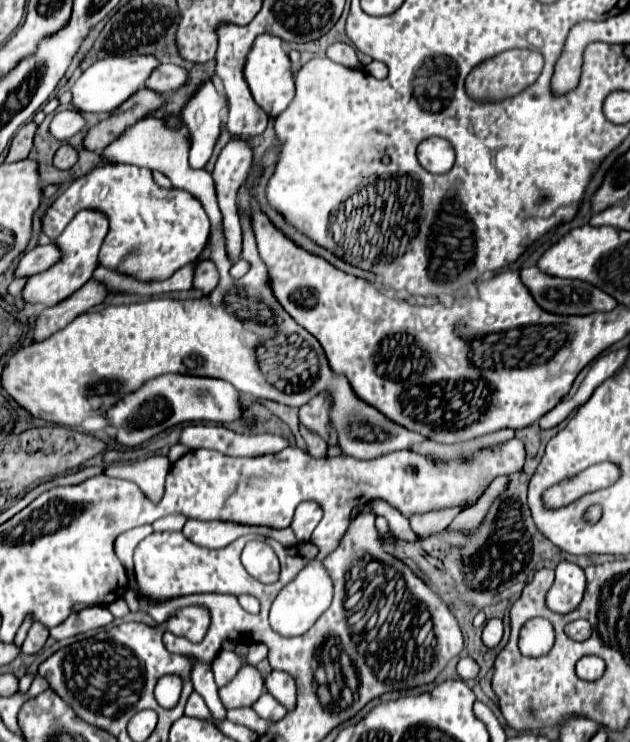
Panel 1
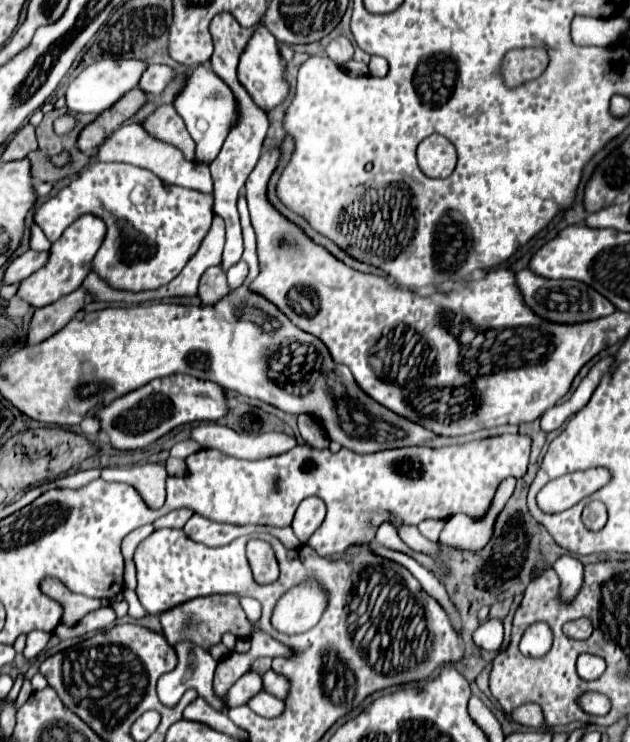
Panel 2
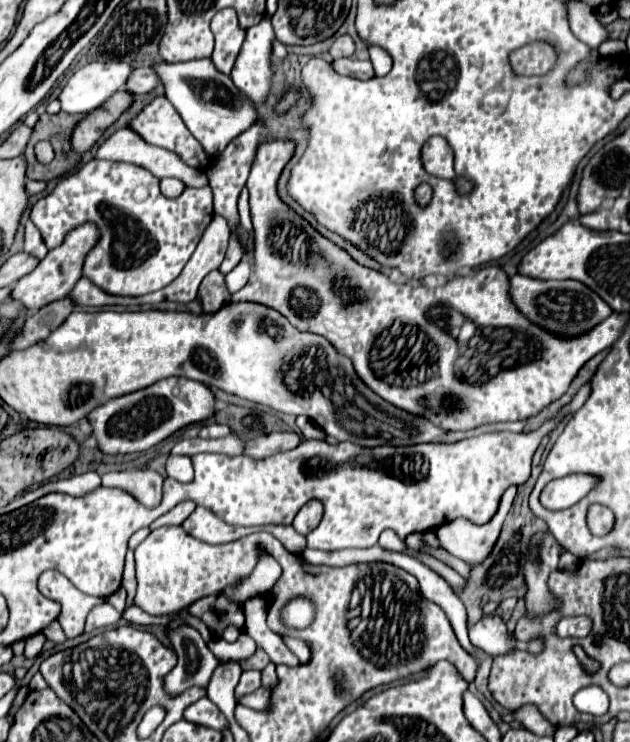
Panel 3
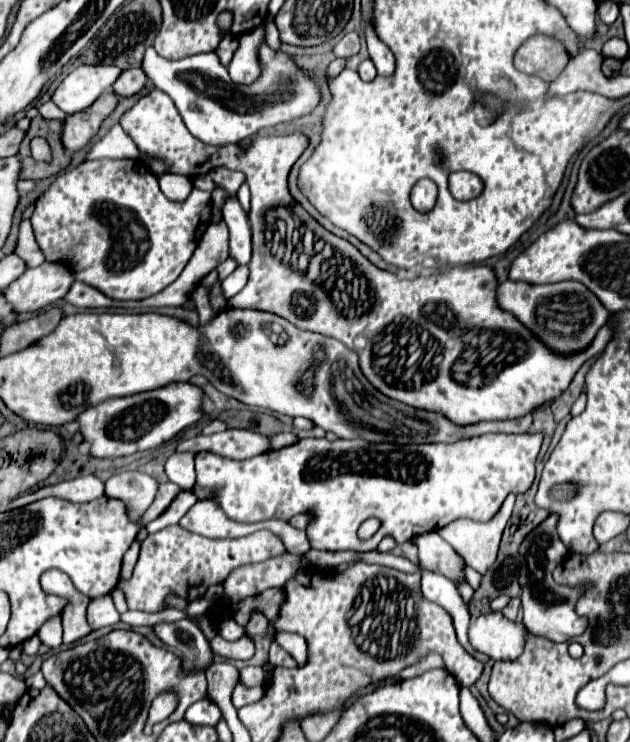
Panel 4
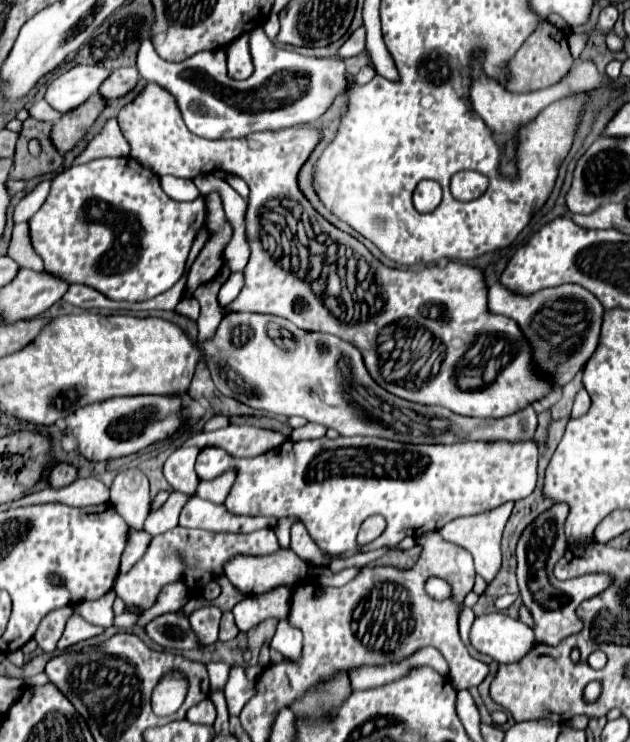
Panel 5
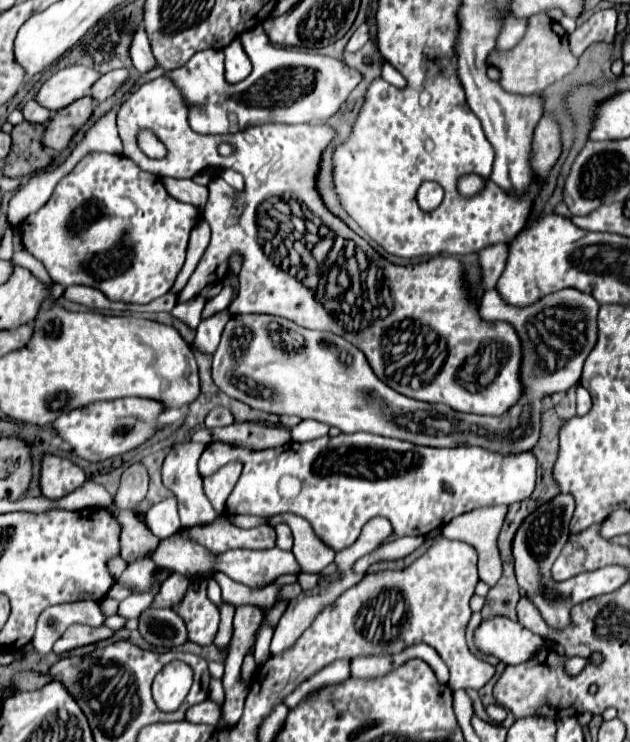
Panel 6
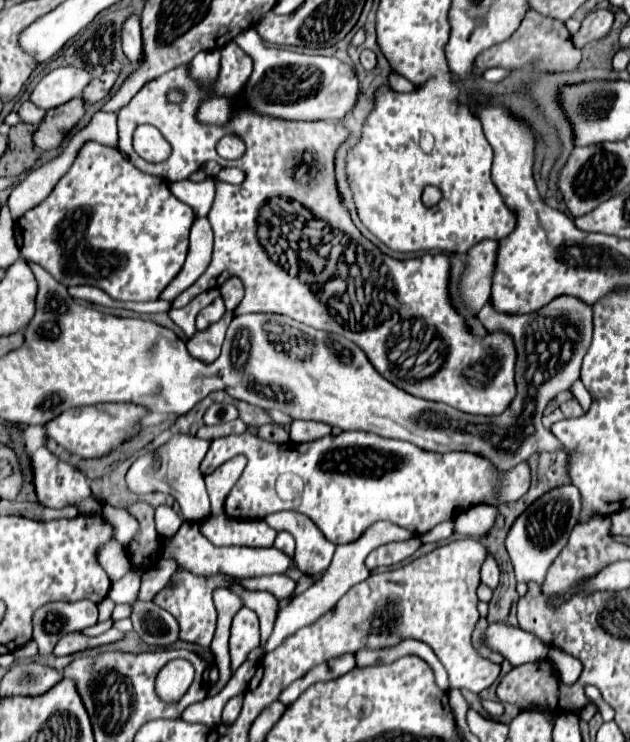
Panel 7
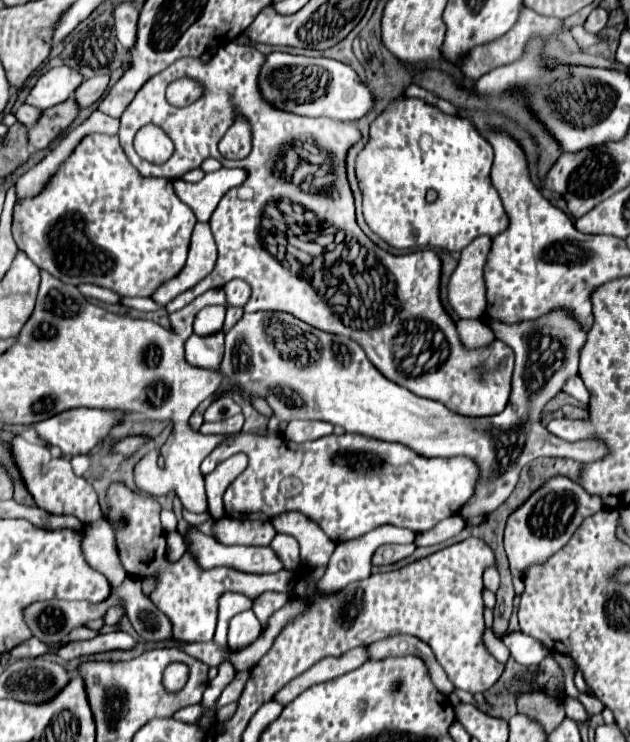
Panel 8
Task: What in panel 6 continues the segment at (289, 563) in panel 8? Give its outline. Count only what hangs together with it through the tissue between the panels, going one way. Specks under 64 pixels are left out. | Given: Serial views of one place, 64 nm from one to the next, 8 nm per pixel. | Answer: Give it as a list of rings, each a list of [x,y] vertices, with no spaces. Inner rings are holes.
[[[278,524],[276,526],[276,534],[278,534],[276,546],[284,548],[284,550],[290,550],[292,548],[292,532],[290,532],[290,528],[286,524]]]

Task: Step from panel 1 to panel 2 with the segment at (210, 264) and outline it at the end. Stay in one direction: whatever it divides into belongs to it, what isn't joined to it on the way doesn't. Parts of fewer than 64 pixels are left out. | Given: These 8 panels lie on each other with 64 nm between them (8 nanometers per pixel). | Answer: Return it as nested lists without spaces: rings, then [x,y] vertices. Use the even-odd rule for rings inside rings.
[[[208,268],[204,272],[200,286],[198,286],[198,296],[204,306],[214,306],[218,300],[222,300],[228,294],[228,284],[226,284],[226,274],[222,268]]]

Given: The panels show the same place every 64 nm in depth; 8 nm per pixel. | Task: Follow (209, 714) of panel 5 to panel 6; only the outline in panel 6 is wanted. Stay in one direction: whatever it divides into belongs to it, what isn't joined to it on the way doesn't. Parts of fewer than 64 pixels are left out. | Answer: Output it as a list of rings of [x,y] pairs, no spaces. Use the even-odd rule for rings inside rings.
[[[206,700],[200,702],[196,706],[190,706],[186,712],[186,720],[194,722],[194,724],[208,724],[208,726],[216,726],[220,720],[220,704],[214,700]]]

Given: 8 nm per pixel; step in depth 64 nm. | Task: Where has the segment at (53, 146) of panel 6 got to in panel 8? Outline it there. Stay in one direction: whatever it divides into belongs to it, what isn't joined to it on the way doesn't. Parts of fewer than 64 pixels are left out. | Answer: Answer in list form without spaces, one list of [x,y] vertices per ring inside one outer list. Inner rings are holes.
[[[74,98],[44,110],[38,122],[28,128],[30,148],[36,148],[36,150],[46,148],[58,134],[62,134],[74,122],[76,116],[78,116],[78,106]]]

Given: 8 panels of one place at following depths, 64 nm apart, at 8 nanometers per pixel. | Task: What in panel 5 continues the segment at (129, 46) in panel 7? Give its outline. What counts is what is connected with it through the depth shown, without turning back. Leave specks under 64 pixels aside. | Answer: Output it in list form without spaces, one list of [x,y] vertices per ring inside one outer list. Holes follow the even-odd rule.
[[[262,26],[250,32],[248,44],[254,74],[244,82],[234,82],[228,78],[228,74],[204,72],[204,52],[198,52],[180,64],[160,60],[150,44],[150,38],[140,42],[136,52],[136,68],[144,80],[164,86],[178,100],[188,130],[208,140],[240,138],[258,130],[276,130],[316,122],[350,86],[342,60],[310,58],[286,48],[278,48],[266,36]]]

